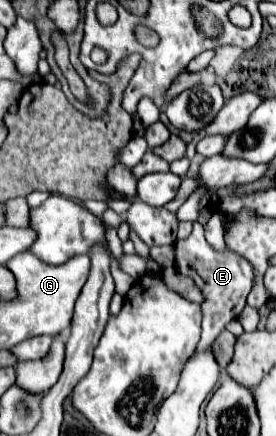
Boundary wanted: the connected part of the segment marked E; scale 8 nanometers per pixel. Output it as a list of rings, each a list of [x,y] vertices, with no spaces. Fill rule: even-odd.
[[[194,225],[194,231],[188,239],[176,241],[176,269],[182,275],[188,275],[196,281],[200,291],[204,293],[206,301],[202,303],[202,339],[198,349],[206,349],[224,329],[226,325],[240,315],[240,311],[246,305],[246,295],[252,289],[252,267],[248,261],[226,249],[224,253],[214,251],[206,239],[204,239],[204,229],[200,225]]]

